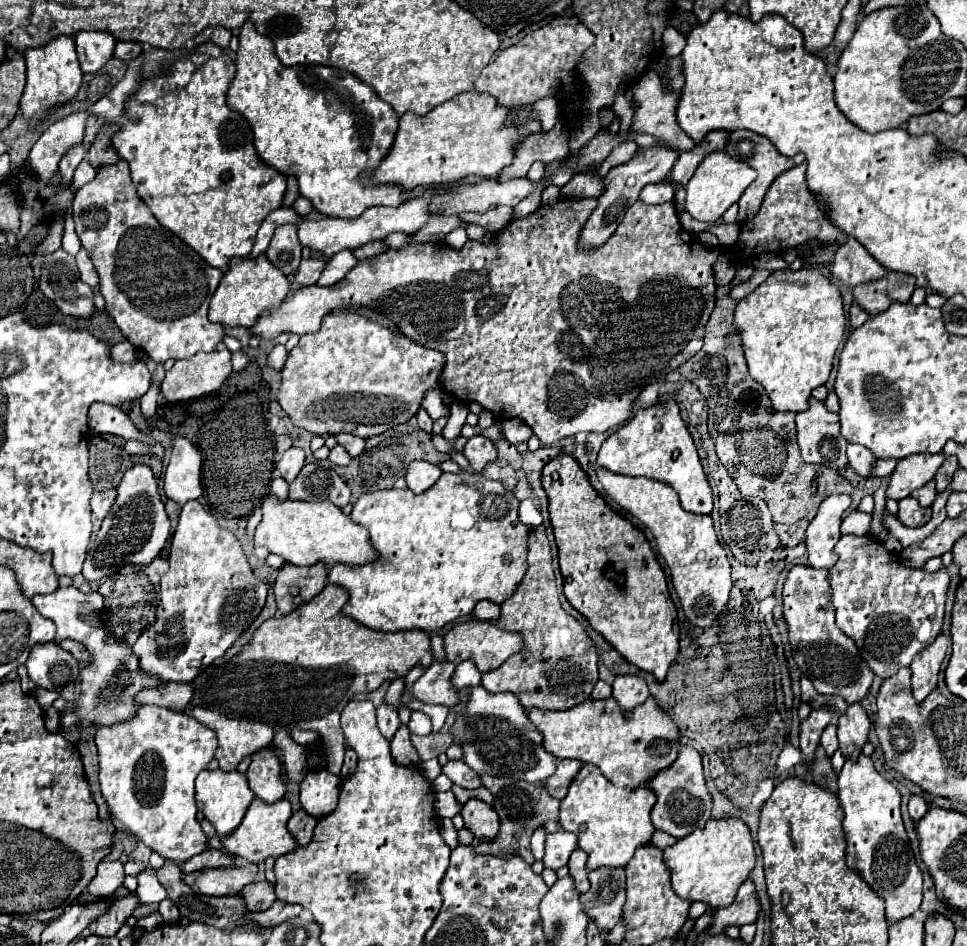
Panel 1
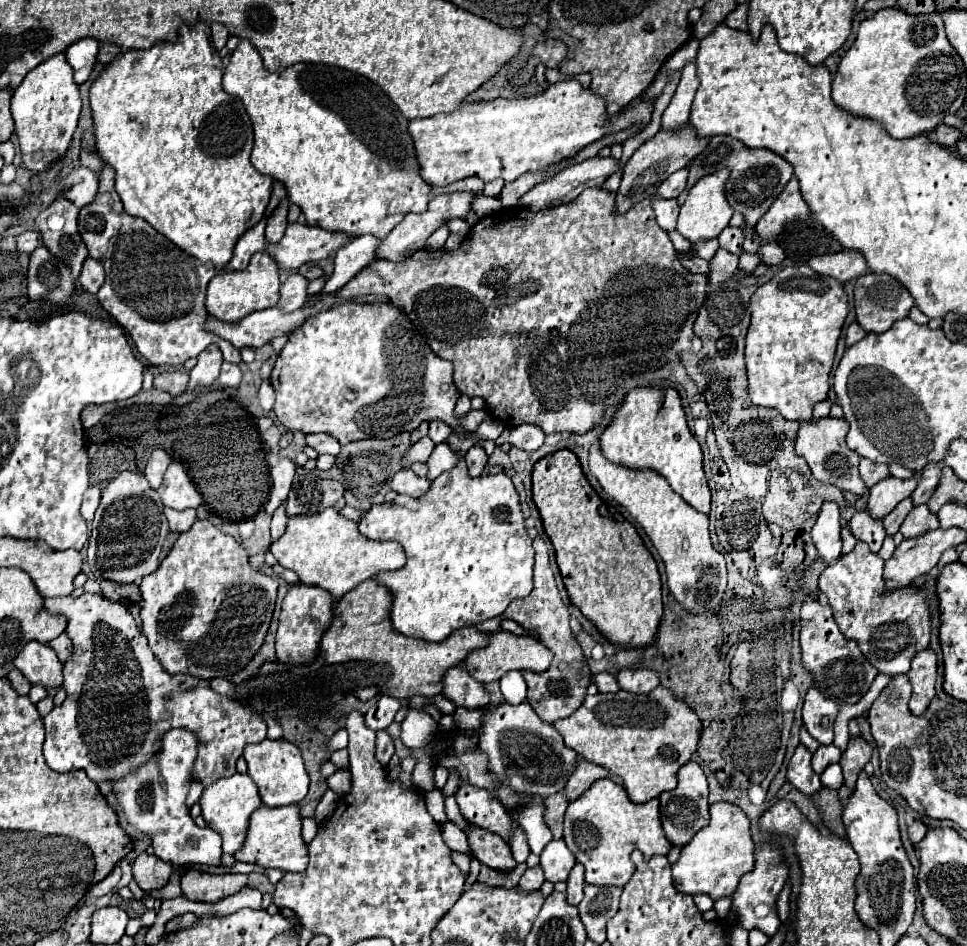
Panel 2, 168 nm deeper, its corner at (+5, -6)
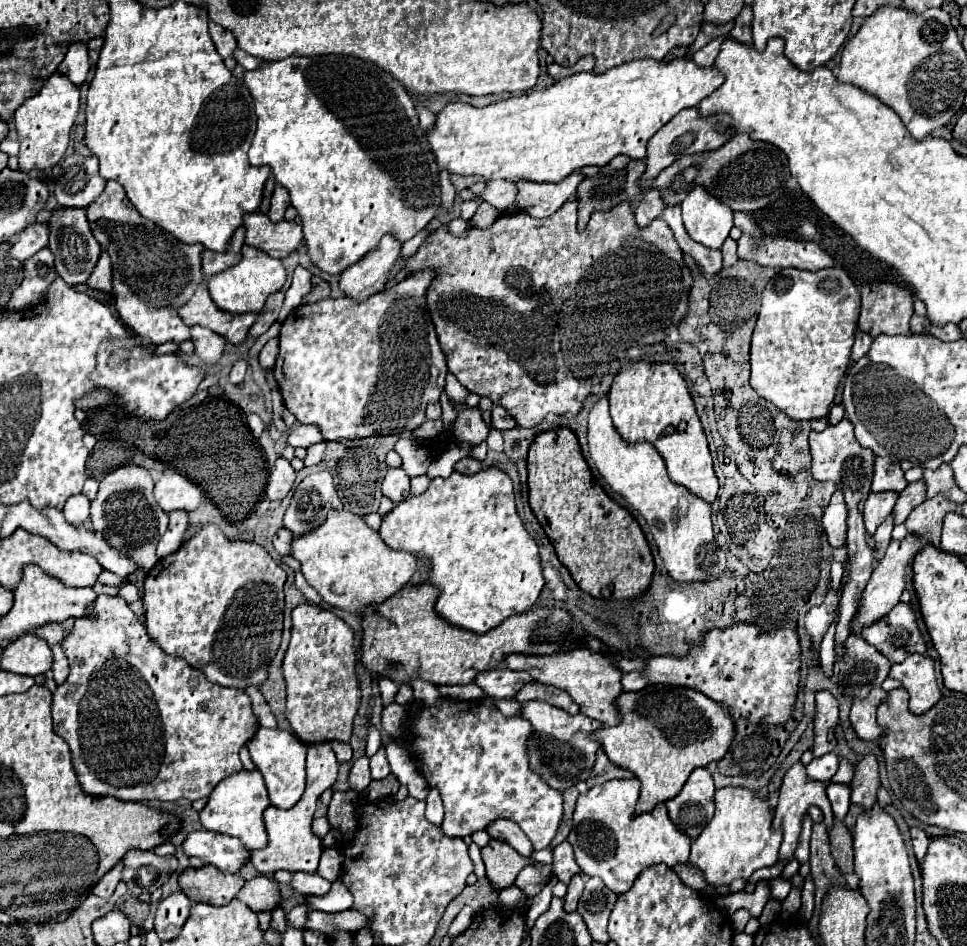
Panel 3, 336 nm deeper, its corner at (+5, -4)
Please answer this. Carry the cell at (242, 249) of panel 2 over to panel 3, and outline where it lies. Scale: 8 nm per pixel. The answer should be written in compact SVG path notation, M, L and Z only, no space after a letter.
M236 228L232 240L228 242L228 248L224 252L212 252L212 250L204 250L202 252L202 272L204 276L214 276L230 266L236 264L236 260L242 258L240 248L244 244L244 228Z

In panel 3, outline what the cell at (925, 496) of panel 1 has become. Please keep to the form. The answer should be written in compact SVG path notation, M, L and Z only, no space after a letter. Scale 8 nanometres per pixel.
M888 516L888 518L882 522L882 526L874 532L872 538L874 538L874 552L876 552L876 558L882 558L882 556L884 556L884 552L886 552L886 548L888 548L888 544L890 544L892 528L894 528L892 516Z

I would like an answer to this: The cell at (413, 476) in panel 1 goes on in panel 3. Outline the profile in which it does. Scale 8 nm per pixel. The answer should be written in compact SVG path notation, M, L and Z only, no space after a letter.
M388 468L382 480L382 494L392 502L402 502L410 492L410 476L402 468Z

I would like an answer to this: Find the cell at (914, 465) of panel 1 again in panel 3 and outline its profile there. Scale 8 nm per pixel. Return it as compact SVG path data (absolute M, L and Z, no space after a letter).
M870 492L866 504L864 504L864 526L866 526L866 532L872 536L876 532L876 528L890 516L894 504L896 504L896 498L898 494L896 492L880 492L880 494L874 494Z

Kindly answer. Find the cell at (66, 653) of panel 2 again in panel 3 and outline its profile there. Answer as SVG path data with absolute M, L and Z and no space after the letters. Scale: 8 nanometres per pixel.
M68 618L60 624L44 624L36 630L36 634L38 638L44 638L48 644L60 644L70 634L72 626L74 626L74 618Z

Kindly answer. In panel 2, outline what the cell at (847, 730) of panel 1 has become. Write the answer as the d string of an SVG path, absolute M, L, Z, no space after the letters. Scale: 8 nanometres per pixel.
M850 736L848 748L842 752L842 758L838 762L844 772L844 784L850 790L854 788L858 772L864 768L864 764L870 760L870 756L872 756L872 746L862 736Z

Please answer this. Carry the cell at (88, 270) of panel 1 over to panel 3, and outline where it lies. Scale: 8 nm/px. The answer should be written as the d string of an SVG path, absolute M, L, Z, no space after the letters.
M102 252L94 274L88 280L88 286L94 290L102 290L102 292L112 292L112 264L110 264L110 256L108 252Z

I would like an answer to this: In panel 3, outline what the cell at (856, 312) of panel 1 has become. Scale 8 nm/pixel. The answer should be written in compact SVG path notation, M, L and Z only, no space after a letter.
M858 330L858 332L856 332L856 342L854 342L854 346L852 346L852 360L856 362L856 360L860 360L862 356L866 356L866 352L870 350L870 344L872 344L872 338Z

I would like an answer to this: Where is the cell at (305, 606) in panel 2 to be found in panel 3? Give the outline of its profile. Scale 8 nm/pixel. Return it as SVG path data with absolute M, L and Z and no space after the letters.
M300 604L292 610L292 640L284 658L284 678L286 678L286 690L288 690L286 718L294 734L304 744L350 740L354 716L362 700L360 682L356 676L356 662L358 662L358 656L354 648L354 632L334 612L322 610L320 606L314 606L314 604Z

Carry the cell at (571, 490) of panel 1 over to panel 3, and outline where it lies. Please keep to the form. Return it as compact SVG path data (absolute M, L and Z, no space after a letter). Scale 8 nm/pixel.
M570 428L544 430L534 438L528 450L528 488L530 508L534 516L554 544L560 562L570 570L572 578L584 592L606 600L628 600L646 592L654 574L654 560L644 532L640 530L640 524L632 518L632 514L624 506L614 502L594 480L580 452L578 438Z

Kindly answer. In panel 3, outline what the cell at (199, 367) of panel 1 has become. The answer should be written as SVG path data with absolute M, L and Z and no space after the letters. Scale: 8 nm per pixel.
M192 326L190 328L190 340L194 344L196 354L204 364L216 364L224 352L224 338L208 328Z

